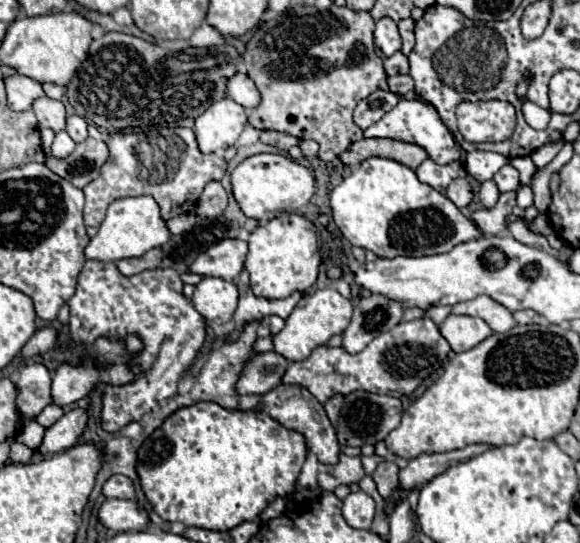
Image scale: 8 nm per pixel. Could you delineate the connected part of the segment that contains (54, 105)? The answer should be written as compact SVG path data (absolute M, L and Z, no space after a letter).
M42 97L32 103L32 111L36 113L40 127L50 127L54 131L62 131L66 127L66 109L62 101Z

